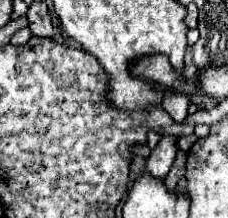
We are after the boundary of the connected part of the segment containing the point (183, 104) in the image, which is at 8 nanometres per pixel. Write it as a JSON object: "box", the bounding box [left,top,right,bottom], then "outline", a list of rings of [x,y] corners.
{"box":[163,94,189,124],"outline":[[[173,94],[169,102],[171,102],[171,104],[165,104],[165,102],[163,102],[163,108],[167,110],[167,114],[169,114],[175,122],[181,124],[181,122],[187,118],[189,96],[185,96],[185,94]]]}

